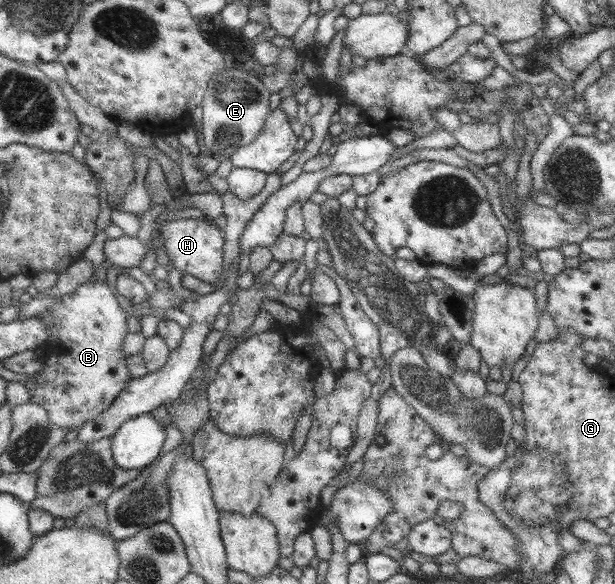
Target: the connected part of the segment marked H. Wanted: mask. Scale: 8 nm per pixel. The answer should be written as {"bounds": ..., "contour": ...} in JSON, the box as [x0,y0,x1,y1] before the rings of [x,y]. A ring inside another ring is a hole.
{"bounds":[159,217,223,286],"contour":[[[205,217],[180,218],[161,224],[159,233],[163,236],[165,253],[173,268],[216,286],[222,273],[223,232]]]}

